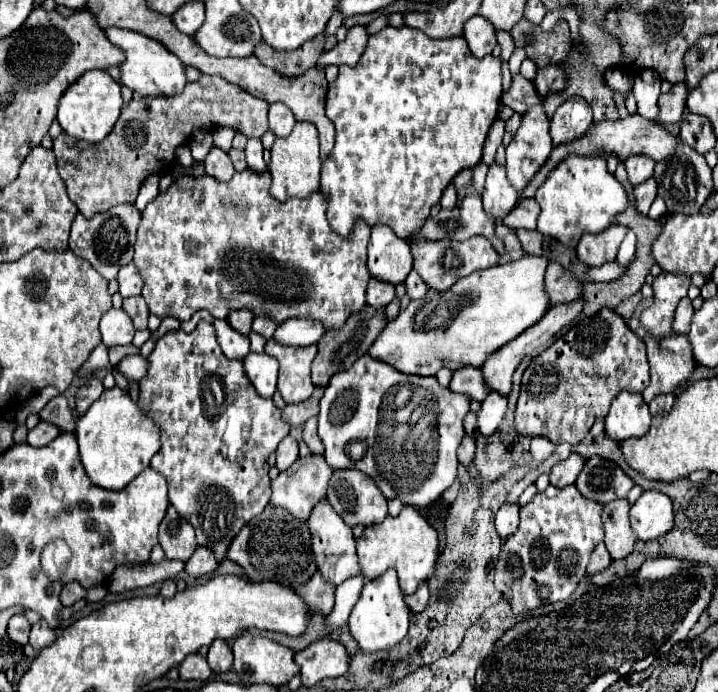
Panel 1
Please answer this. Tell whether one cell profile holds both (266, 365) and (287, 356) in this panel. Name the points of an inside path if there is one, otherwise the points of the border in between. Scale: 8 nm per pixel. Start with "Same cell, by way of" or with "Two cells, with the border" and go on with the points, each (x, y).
Two cells, with the border (265, 351), (268, 354), (270, 354), (270, 356), (274, 356), (274, 358), (277, 358), (279, 362), (277, 390)

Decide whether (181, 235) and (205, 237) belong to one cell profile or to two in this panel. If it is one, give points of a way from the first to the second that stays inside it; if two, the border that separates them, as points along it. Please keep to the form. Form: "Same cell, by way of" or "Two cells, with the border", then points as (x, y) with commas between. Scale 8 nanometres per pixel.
Same cell, by way of (178, 232)

